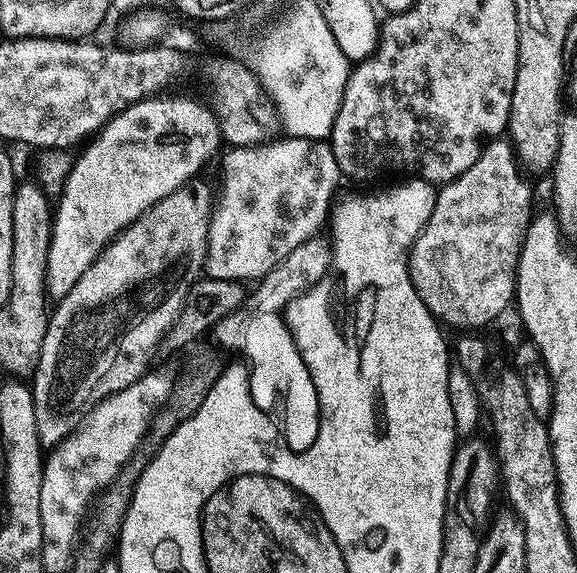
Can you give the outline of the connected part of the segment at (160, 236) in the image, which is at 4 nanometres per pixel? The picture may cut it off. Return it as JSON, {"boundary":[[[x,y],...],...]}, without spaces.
{"boundary":[[[201,178],[173,191],[157,202],[144,220],[136,220],[122,230],[119,233],[121,240],[113,248],[102,250],[98,256],[100,263],[87,266],[83,278],[71,286],[73,296],[66,294],[69,300],[63,297],[56,301],[61,312],[53,308],[57,320],[48,317],[41,357],[37,369],[31,374],[35,422],[42,445],[57,446],[73,435],[97,404],[139,380],[137,372],[146,374],[141,364],[149,368],[154,363],[157,343],[172,329],[185,304],[189,287],[202,275],[205,256],[209,252],[209,221],[213,218],[214,207],[215,192]]]}

